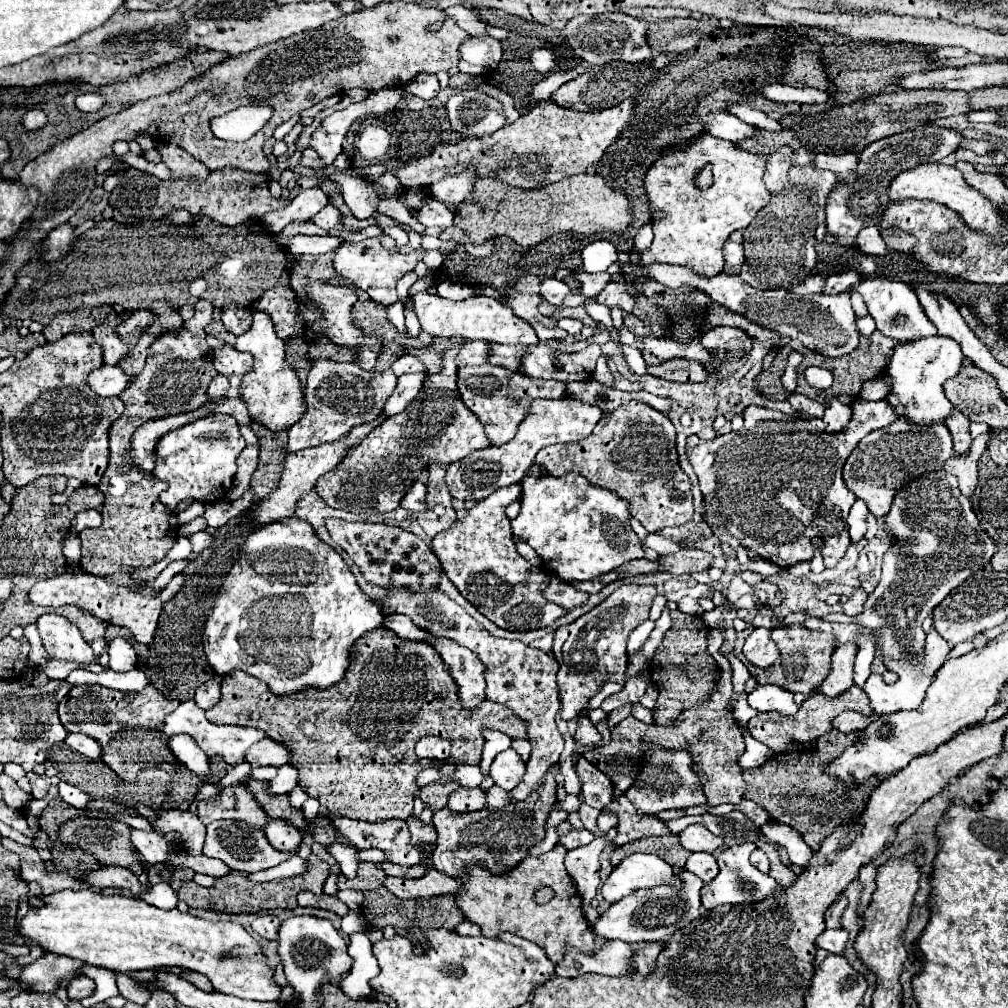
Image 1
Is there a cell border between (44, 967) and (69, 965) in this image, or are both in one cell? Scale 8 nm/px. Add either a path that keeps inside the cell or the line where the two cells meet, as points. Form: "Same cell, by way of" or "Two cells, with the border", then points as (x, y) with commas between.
Same cell, by way of (56, 966)

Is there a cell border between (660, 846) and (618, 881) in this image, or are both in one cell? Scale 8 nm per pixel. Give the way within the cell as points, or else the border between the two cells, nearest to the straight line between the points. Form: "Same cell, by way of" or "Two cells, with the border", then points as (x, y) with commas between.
Two cells, with the border (614, 869), (625, 856), (649, 853), (656, 854), (676, 870)

